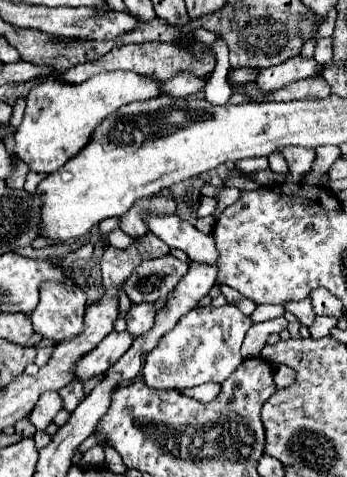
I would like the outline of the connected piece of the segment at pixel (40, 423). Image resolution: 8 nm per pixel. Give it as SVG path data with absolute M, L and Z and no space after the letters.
M47 391L39 397L37 405L33 407L33 411L29 413L29 421L35 425L35 429L43 431L51 421L53 417L57 415L57 411L63 407L63 401L59 397L59 393L55 391Z

